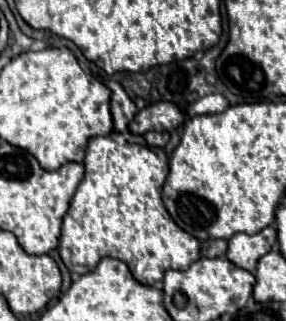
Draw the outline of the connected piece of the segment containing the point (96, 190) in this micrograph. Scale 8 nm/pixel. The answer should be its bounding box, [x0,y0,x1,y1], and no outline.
[59,131,199,285]

